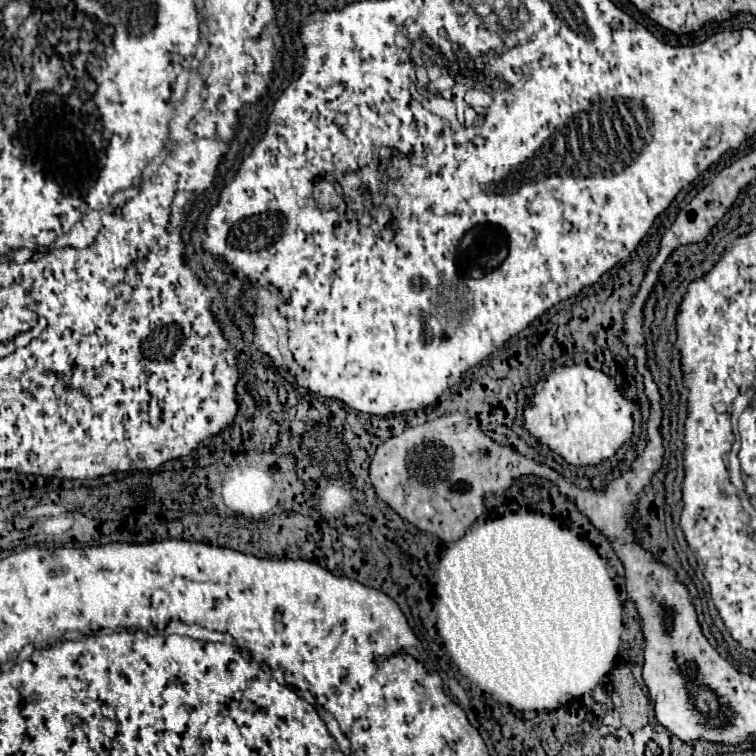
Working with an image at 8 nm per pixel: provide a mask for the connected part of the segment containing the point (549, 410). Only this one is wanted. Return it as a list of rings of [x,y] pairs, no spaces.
[[[588,362],[556,366],[550,374],[538,384],[538,388],[526,396],[524,402],[524,428],[540,444],[548,446],[552,452],[562,456],[572,466],[598,466],[612,458],[622,444],[632,442],[634,438],[634,402],[624,396],[624,390],[618,386],[616,378],[592,368]]]

